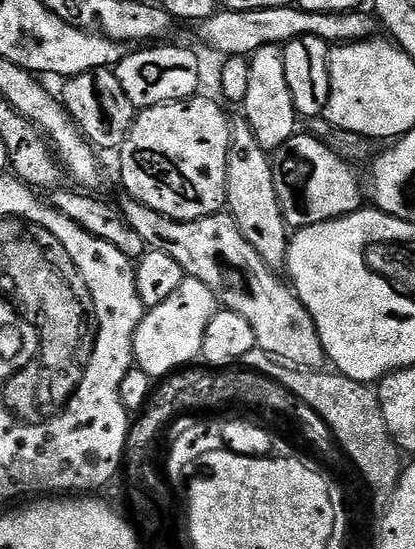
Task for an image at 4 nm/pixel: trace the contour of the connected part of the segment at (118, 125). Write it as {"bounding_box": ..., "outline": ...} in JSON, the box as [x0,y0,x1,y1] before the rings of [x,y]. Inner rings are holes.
{"bounding_box":[59,69,135,151],"outline":[[[112,69],[76,74],[74,78],[64,79],[62,86],[65,87],[59,90],[61,105],[73,117],[78,130],[94,147],[102,151],[103,149],[116,151],[125,143],[125,137],[135,117],[135,108],[131,100],[127,100],[127,92],[123,92]]]}

